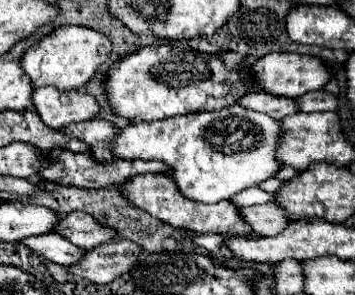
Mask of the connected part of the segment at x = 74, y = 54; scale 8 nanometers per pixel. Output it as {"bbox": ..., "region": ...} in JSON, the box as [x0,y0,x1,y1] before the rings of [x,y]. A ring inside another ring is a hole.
{"bbox":[19,26,111,90],"region":[[[61,26],[45,34],[31,48],[27,48],[19,64],[31,78],[33,88],[55,86],[59,90],[75,90],[85,86],[95,76],[95,70],[109,60],[109,52],[111,42],[103,34],[89,30],[85,26]]]}

